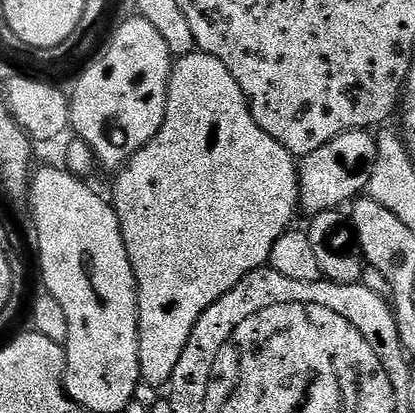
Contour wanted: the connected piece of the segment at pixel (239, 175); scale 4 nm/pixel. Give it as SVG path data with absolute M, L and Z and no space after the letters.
M192 53L174 60L171 80L167 86L167 112L157 137L153 137L149 145L142 147L114 179L113 206L123 230L125 249L129 253L129 261L133 265L133 273L139 286L139 377L146 386L148 383L151 387L166 388L173 377L173 369L177 369L177 361L181 361L181 349L185 349L185 341L189 341L189 333L193 333L193 325L197 325L201 313L205 313L205 309L209 309L213 301L225 297L225 293L229 293L229 289L233 289L233 285L237 285L241 277L253 273L253 269L268 266L273 245L277 245L277 237L292 230L294 223L291 222L295 219L295 211L300 210L297 159L289 149L285 149L285 145L269 137L269 133L265 133L265 129L257 125L251 106L247 104L245 93L241 85L237 85L233 73L229 73L229 69L225 69L225 65L217 61L217 57Z

